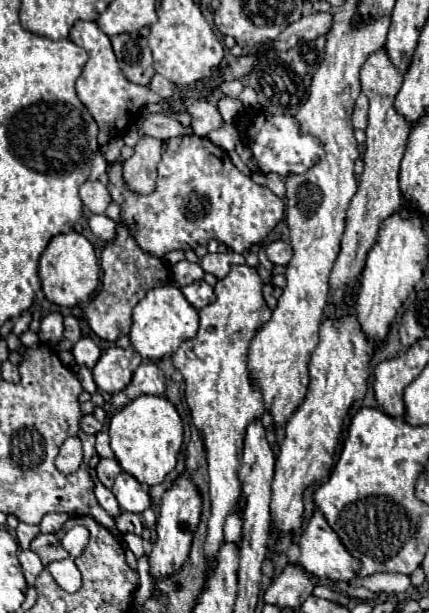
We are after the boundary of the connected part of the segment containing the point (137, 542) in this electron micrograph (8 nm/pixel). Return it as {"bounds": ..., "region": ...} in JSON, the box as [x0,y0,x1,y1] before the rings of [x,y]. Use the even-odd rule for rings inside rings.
{"bounds":[123,533,146,560],"region":[[[126,533],[123,534],[123,539],[127,543],[129,549],[133,552],[137,560],[141,558],[144,554],[146,554],[144,550],[144,540],[142,536],[132,533]]]}

